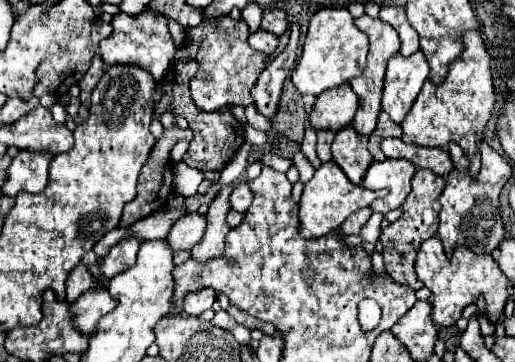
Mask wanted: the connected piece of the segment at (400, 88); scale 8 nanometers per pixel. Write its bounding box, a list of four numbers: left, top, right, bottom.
[383,51,429,123]

